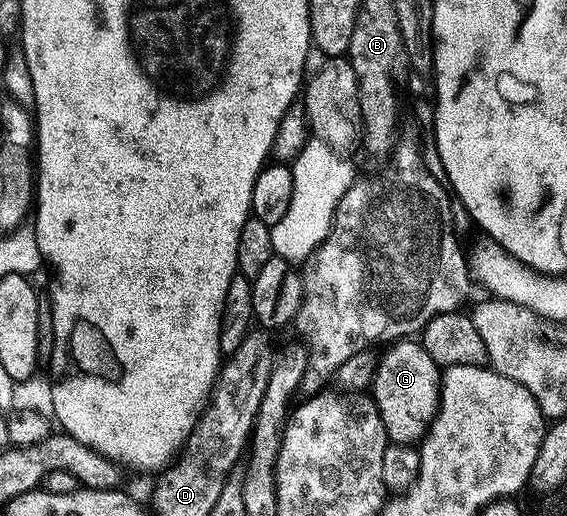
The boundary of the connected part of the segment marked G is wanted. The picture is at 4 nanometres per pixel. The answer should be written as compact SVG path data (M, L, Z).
M395 340L391 346L377 358L375 375L371 379L369 387L373 395L375 406L379 410L379 418L385 424L385 432L388 439L393 442L418 443L426 434L428 426L435 418L435 412L439 407L439 384L441 381L441 367L439 363L429 356L429 352L419 340Z

